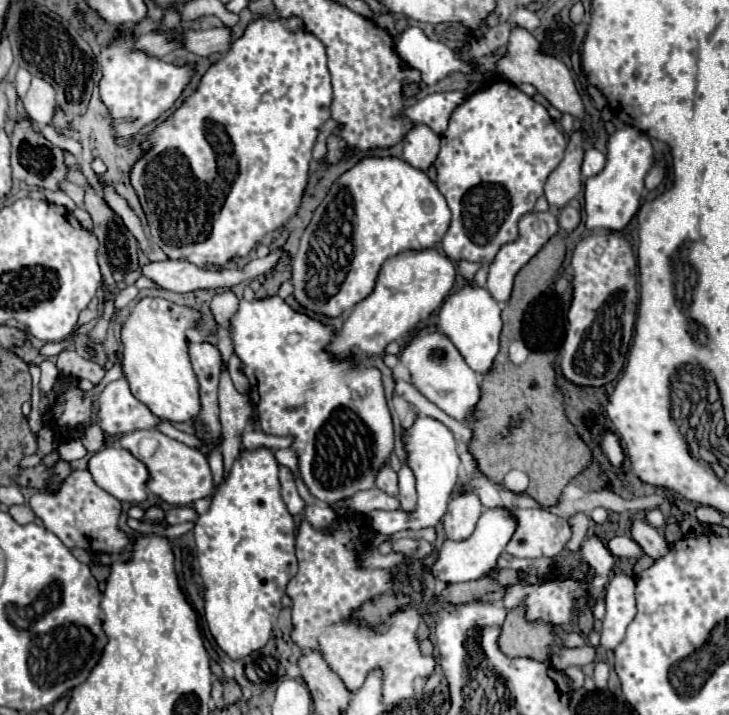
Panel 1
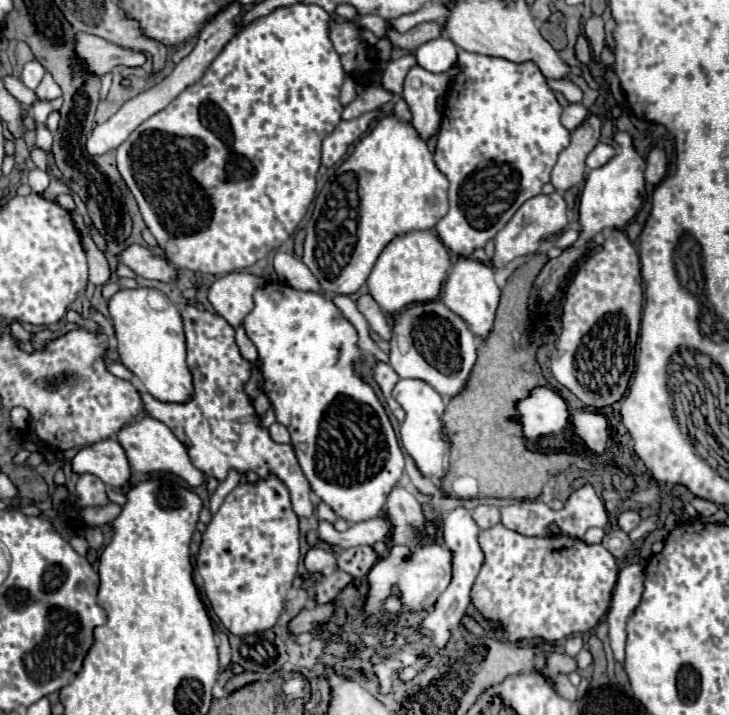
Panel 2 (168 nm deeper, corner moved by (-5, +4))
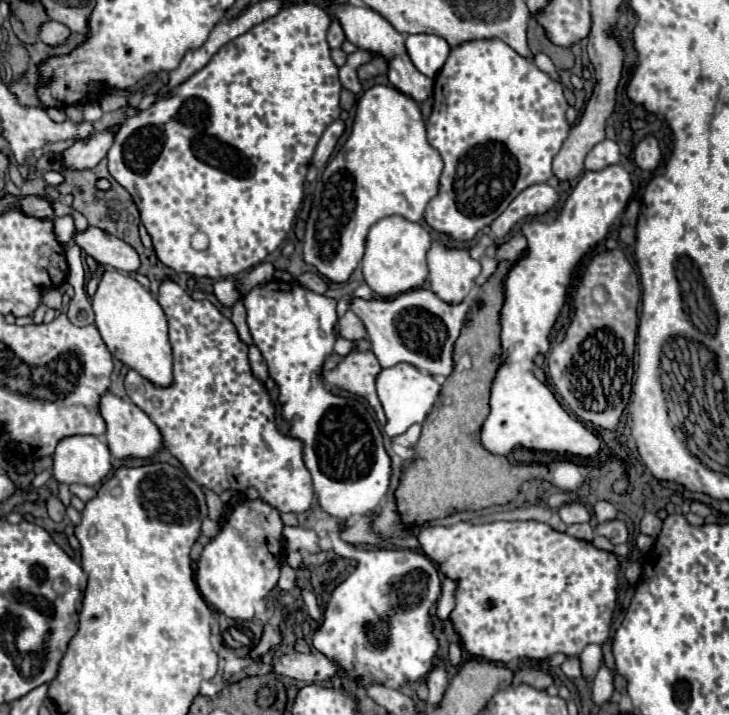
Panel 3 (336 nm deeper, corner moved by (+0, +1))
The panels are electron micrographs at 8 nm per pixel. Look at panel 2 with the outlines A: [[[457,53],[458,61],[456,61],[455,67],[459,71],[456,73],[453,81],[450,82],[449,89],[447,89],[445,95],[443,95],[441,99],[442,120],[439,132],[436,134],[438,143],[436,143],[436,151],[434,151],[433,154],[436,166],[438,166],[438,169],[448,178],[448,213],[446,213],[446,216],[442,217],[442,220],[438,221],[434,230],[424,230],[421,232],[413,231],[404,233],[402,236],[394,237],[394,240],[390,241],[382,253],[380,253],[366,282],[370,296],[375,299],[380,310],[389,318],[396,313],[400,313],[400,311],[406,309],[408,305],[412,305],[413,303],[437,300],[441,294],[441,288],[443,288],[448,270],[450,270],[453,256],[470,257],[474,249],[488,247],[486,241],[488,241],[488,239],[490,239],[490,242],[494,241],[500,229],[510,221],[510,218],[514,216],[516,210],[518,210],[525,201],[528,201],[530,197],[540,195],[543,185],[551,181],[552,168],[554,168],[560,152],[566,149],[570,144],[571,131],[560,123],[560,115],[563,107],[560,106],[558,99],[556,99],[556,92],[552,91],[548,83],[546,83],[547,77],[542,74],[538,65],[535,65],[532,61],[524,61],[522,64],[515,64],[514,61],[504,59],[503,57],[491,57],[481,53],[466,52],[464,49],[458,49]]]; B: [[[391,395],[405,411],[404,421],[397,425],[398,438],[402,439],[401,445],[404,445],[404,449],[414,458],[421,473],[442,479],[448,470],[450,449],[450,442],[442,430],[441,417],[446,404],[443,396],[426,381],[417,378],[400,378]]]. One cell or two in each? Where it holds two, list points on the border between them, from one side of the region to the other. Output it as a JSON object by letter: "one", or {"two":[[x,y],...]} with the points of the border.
{"A":{"two":[[434,230],[441,243],[453,255]]},"B":"one"}

